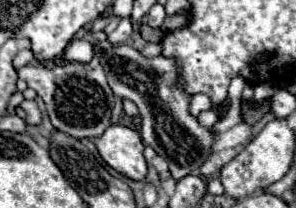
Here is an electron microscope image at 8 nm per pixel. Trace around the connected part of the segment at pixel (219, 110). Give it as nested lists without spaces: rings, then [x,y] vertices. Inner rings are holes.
[[[226,97],[222,101],[222,105],[218,105],[218,107],[214,107],[214,109],[210,109],[210,111],[204,111],[204,113],[200,113],[198,115],[198,121],[204,125],[204,127],[214,127],[218,121],[220,121],[220,117],[222,117],[222,113],[230,107],[230,99]],[[226,101],[226,103],[224,103]]]

